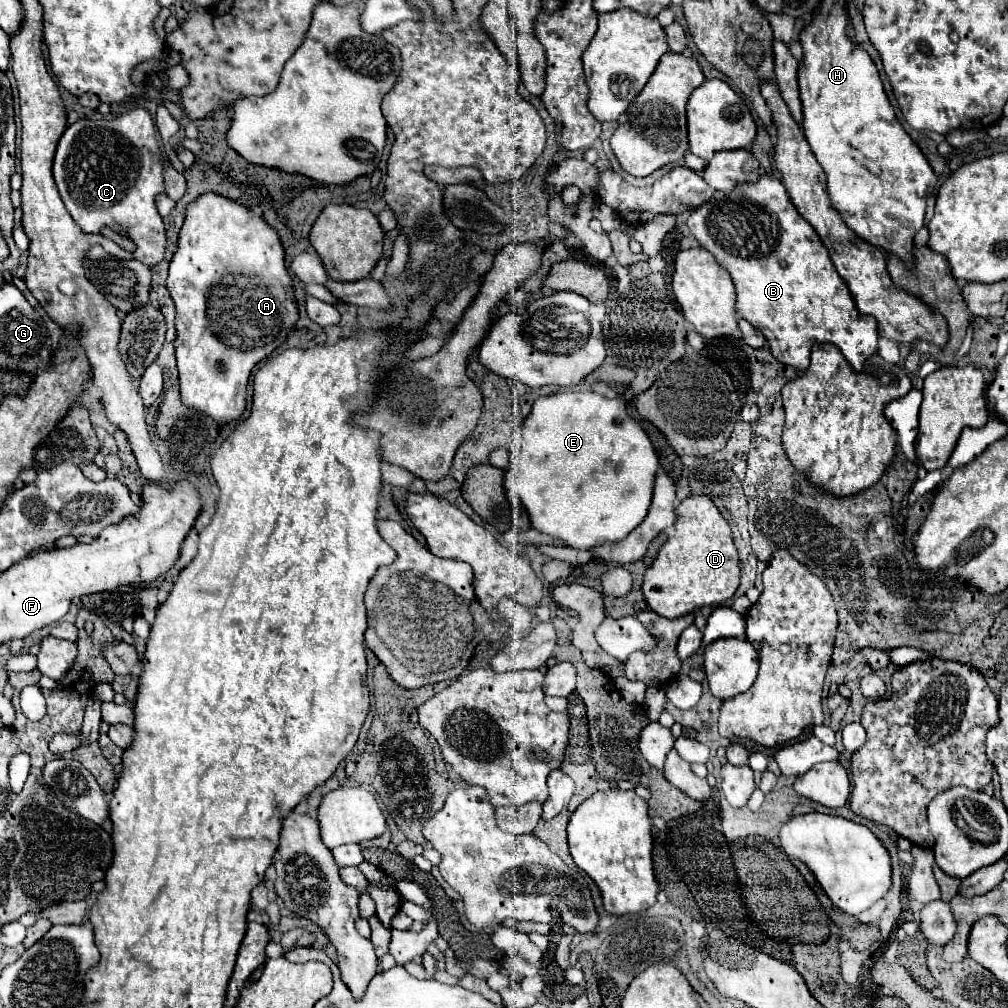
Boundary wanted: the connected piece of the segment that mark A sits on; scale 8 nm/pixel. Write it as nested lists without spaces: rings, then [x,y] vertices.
[[[203,193],[187,209],[177,251],[169,263],[167,289],[177,307],[175,347],[183,403],[207,413],[219,425],[237,421],[247,407],[251,369],[287,339],[297,321],[293,283],[285,269],[285,251],[279,235],[247,207],[215,193]]]

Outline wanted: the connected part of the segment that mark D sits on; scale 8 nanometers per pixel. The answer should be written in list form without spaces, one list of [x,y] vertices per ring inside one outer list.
[[[687,497],[675,509],[675,533],[659,549],[655,561],[643,575],[641,593],[651,611],[675,619],[697,611],[703,605],[721,605],[739,587],[737,549],[729,523],[709,497]]]

